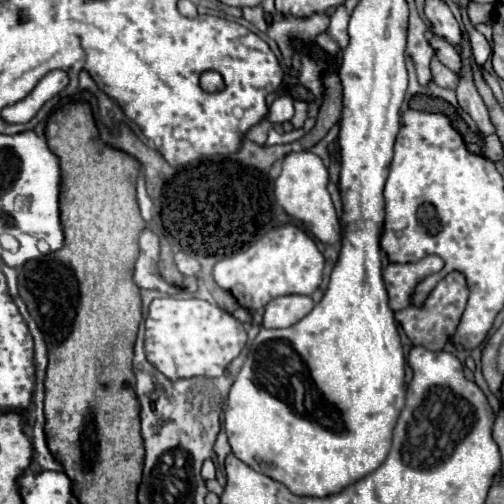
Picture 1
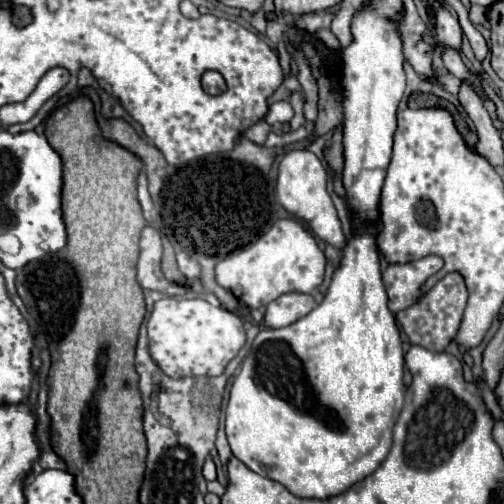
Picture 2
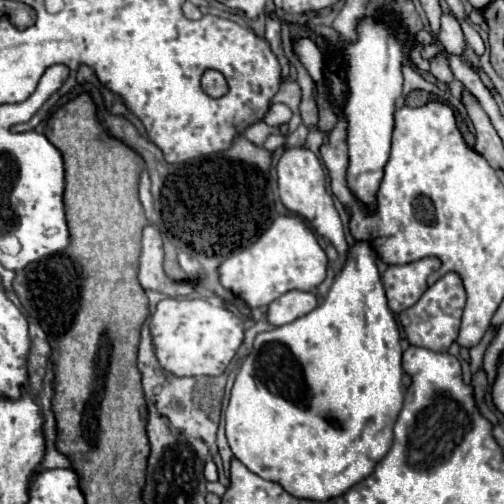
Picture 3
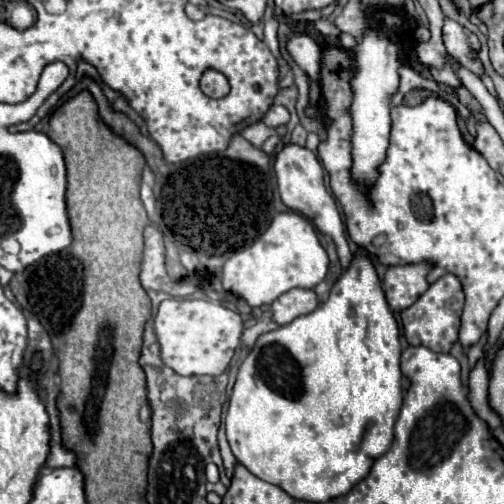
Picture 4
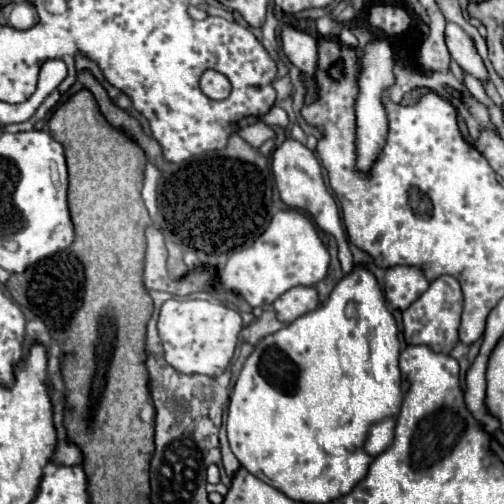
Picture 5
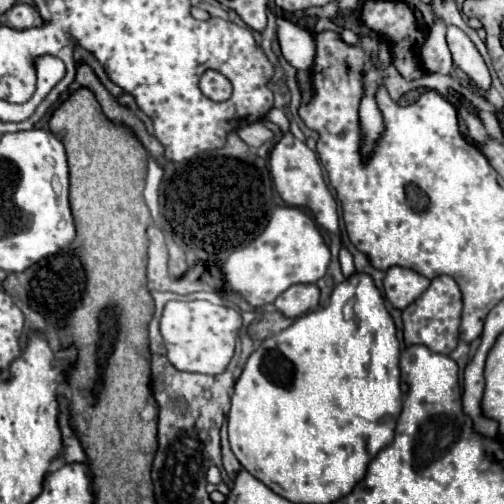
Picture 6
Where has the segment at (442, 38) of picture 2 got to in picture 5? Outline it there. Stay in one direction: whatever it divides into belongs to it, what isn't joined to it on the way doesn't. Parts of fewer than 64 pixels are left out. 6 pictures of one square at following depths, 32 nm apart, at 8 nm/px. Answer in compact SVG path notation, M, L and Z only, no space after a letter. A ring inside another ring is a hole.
M446 24L446 46L450 50L452 60L470 76L480 80L484 86L488 82L488 70L470 40L470 36L456 24Z

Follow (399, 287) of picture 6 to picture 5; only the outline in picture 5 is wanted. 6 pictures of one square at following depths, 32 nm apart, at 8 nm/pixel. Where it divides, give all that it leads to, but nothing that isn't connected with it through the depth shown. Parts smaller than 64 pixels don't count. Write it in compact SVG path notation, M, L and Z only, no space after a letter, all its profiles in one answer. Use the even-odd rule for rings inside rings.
M392 266L384 276L384 294L392 308L406 310L424 290L428 280L422 270L412 266Z

